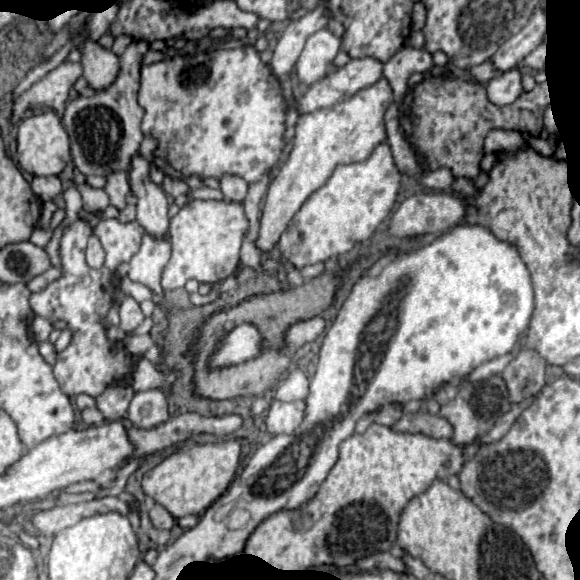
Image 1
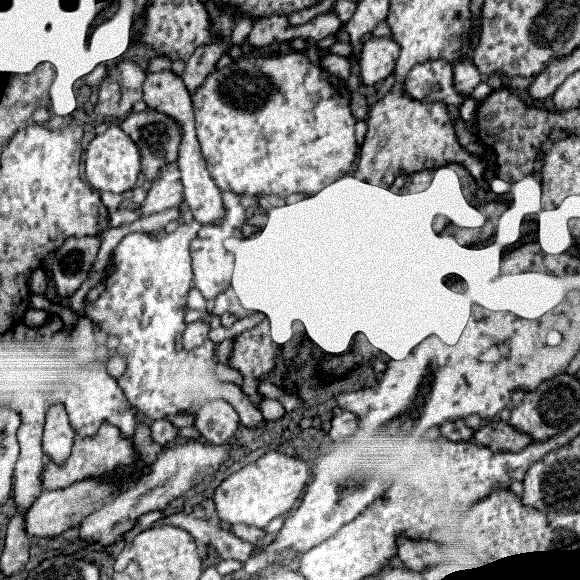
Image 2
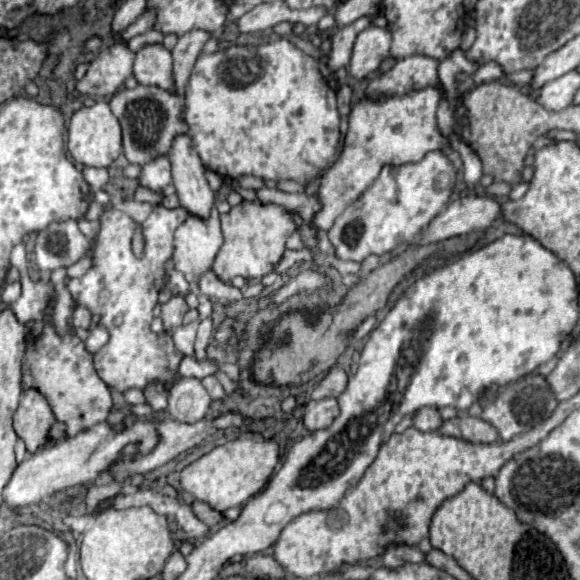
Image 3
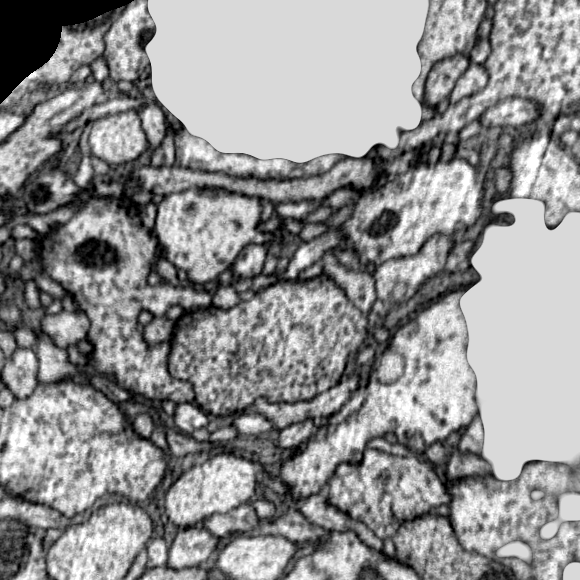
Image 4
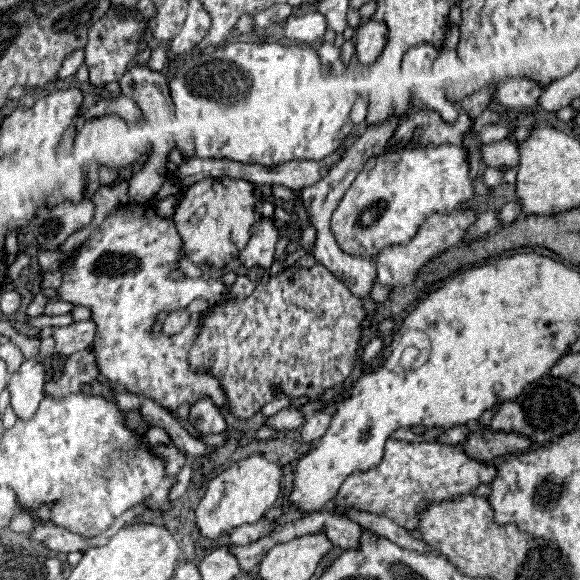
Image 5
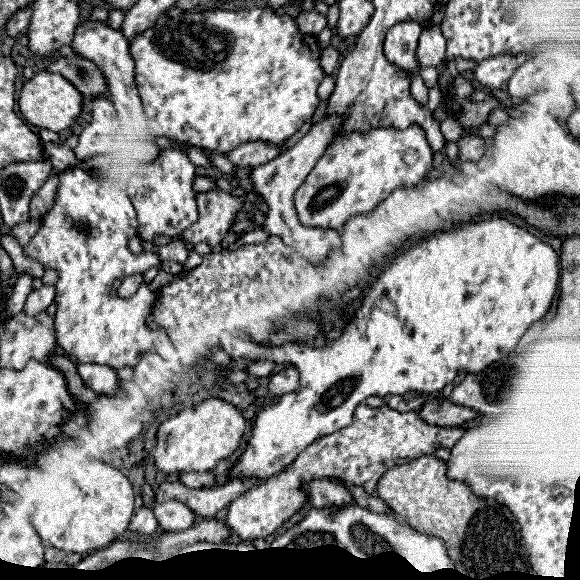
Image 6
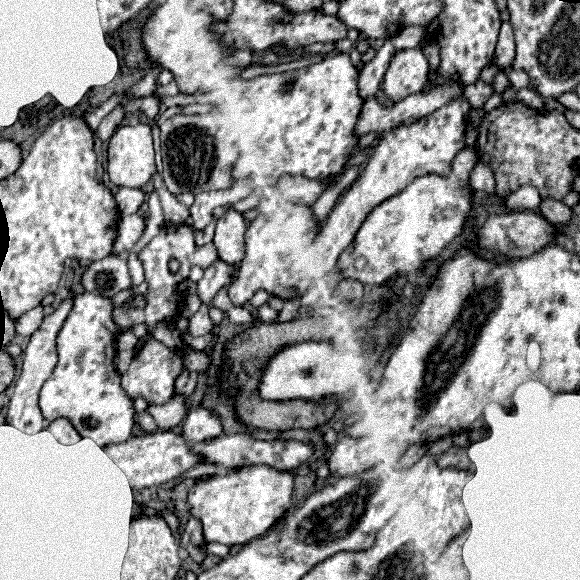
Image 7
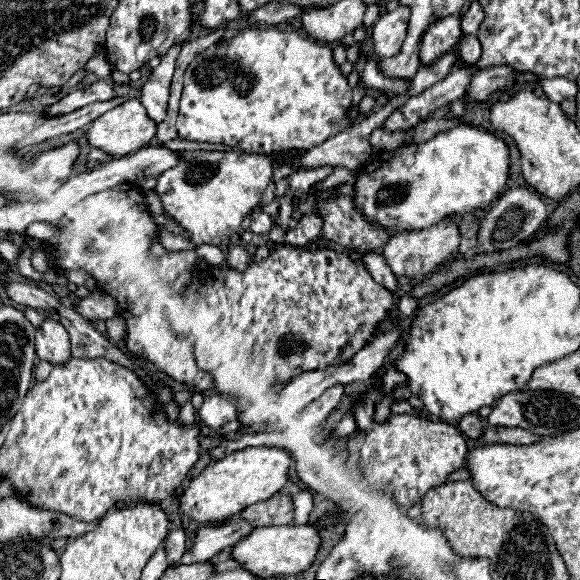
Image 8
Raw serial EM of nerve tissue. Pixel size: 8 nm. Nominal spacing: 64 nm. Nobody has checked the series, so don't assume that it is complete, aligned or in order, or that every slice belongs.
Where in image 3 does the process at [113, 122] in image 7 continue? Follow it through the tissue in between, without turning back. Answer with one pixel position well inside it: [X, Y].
[106, 74]

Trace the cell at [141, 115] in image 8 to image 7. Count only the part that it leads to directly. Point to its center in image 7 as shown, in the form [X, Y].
[131, 153]

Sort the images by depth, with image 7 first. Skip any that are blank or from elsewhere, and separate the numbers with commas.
7, 1, 3, 2, 6, 5, 4, 8

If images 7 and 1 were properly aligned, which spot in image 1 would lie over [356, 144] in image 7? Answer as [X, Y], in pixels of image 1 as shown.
[276, 131]

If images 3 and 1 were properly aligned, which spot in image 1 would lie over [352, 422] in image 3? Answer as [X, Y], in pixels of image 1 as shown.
[312, 424]

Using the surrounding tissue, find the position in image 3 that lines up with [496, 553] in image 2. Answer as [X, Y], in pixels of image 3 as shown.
[462, 549]

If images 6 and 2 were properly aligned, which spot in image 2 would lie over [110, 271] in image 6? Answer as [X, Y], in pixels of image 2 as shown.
[169, 329]

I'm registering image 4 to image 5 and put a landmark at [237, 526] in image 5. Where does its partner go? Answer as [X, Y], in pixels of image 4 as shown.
[206, 512]

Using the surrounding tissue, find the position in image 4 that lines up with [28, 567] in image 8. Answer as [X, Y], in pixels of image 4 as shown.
[9, 562]

